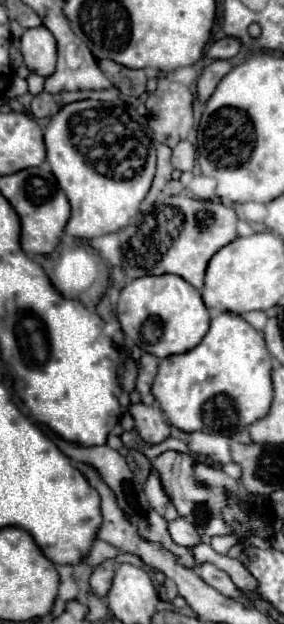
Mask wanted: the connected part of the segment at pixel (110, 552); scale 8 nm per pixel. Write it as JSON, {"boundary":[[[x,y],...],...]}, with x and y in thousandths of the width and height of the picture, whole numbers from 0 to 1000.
{"boundary":[[[338,865],[331,872],[324,872],[324,881],[317,881],[317,888],[310,888],[310,894],[296,897],[303,904],[324,904],[324,907],[338,907],[338,904],[352,904],[352,901],[366,901],[373,894],[408,894],[423,885],[401,878],[401,875],[387,875],[387,872],[373,872],[373,869],[359,869],[359,865]]]}

